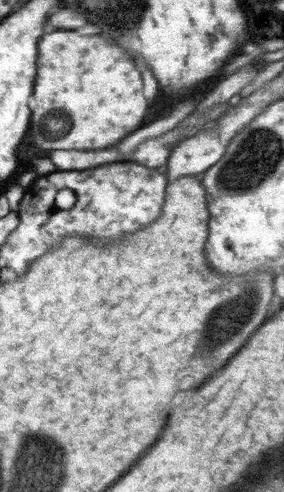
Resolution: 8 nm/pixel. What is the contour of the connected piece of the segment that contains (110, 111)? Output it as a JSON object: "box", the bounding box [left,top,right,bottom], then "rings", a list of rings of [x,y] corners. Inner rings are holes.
{"box":[32,32,150,150],"rings":[[[54,32],[40,46],[40,82],[36,82],[36,118],[32,138],[44,150],[100,150],[122,142],[140,130],[150,102],[144,94],[144,74],[126,48],[104,36]]]}

